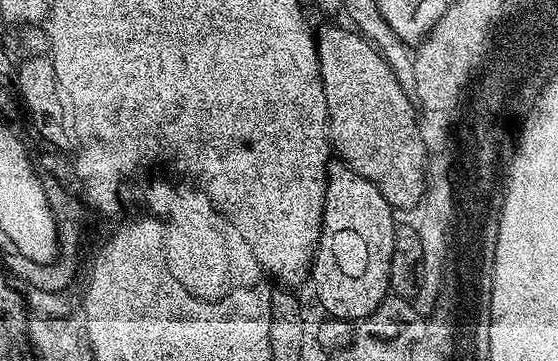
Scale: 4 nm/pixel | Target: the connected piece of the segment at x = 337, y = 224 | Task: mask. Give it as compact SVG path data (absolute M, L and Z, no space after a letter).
M331 162L326 169L326 196L322 214L322 232L318 247L314 250L312 264L312 288L318 304L334 318L363 321L388 297L389 262L392 261L394 229L396 226L395 208L376 189L372 181L362 179L346 163Z

